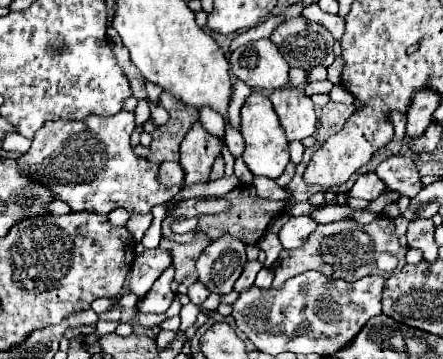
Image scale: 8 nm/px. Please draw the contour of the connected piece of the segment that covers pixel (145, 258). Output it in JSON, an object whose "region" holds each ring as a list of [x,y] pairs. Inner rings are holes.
{"region":[[[161,248],[145,250],[141,256],[135,258],[129,276],[129,292],[135,292],[137,302],[145,298],[153,282],[163,274],[167,266],[171,266],[171,256]]]}

